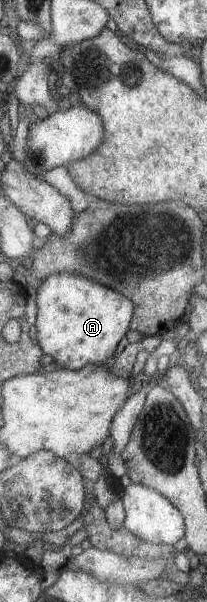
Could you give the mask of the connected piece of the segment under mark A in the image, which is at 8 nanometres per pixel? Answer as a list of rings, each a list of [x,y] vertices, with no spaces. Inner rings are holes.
[[[75,274],[50,275],[36,285],[35,303],[37,307],[34,325],[36,327],[36,342],[40,350],[49,355],[61,368],[78,370],[83,366],[93,364],[93,361],[103,361],[113,355],[115,345],[127,331],[127,323],[132,319],[134,310],[132,300],[119,292],[98,284],[90,279]]]

